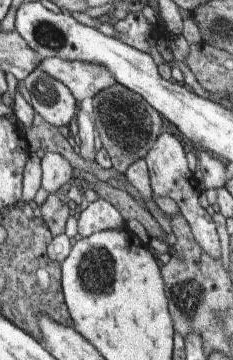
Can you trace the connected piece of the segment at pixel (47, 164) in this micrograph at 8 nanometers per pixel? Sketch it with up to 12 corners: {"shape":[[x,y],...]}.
{"shape":[[59,153],[41,159],[41,187],[49,195],[77,181],[77,171]]}

